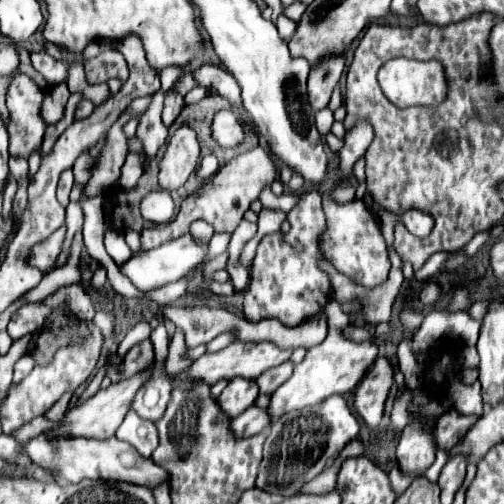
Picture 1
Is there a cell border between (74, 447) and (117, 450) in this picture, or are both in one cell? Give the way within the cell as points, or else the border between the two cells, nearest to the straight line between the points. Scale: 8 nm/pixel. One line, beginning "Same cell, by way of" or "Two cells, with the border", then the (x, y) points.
Same cell, by way of (95, 449)

